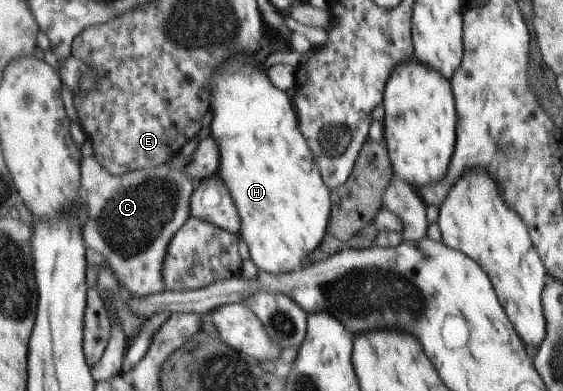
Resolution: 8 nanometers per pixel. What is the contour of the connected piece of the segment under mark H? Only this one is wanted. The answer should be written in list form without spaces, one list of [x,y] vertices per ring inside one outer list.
[[[237,55],[215,67],[211,85],[211,137],[221,157],[216,174],[225,183],[240,218],[240,237],[249,246],[252,263],[265,273],[289,273],[300,269],[321,245],[331,219],[330,189],[323,182],[297,125],[292,101],[269,81],[267,70],[252,55]]]

